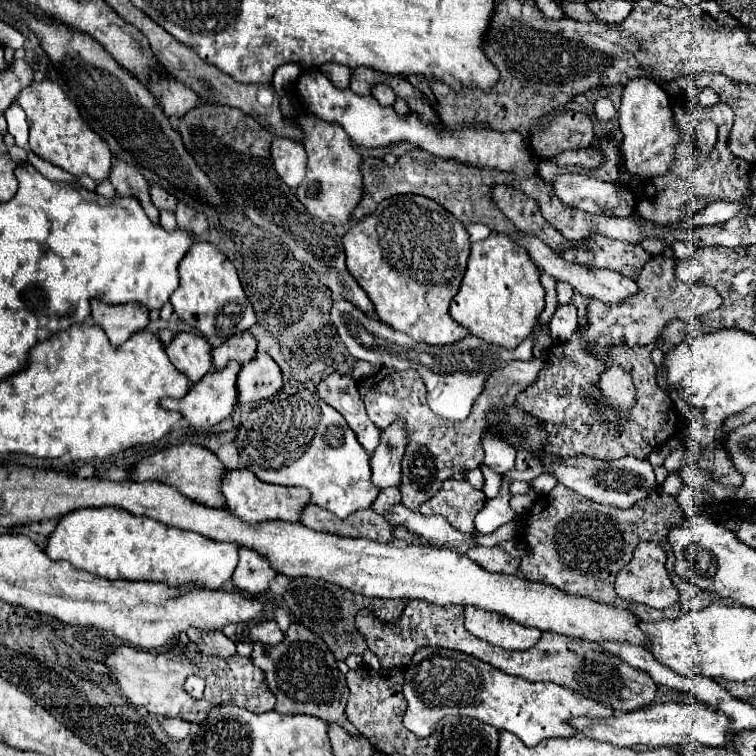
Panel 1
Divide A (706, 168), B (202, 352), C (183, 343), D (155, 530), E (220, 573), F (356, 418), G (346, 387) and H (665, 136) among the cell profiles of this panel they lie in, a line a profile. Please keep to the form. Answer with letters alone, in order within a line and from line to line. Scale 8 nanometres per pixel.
A
B C
D E
F G
H

